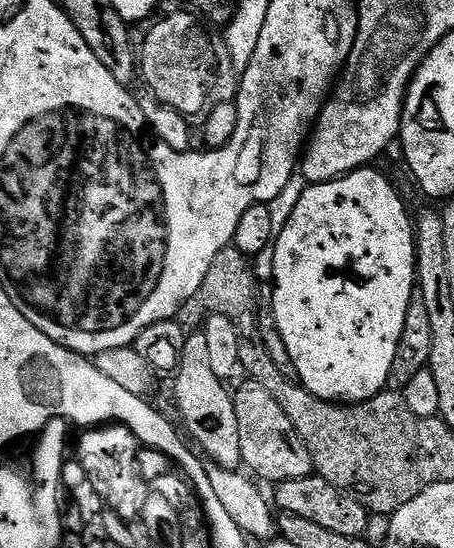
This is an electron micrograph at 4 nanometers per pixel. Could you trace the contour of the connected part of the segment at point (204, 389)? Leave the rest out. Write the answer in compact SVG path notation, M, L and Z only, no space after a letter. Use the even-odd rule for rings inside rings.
M203 333L190 334L186 338L179 365L172 379L173 399L177 402L178 413L181 414L180 426L184 434L192 440L195 447L197 442L196 450L212 466L228 471L238 470L242 461L239 453L239 421L235 421L233 397L230 388L225 388L228 386L219 377L215 377L214 371L211 370L207 337Z

